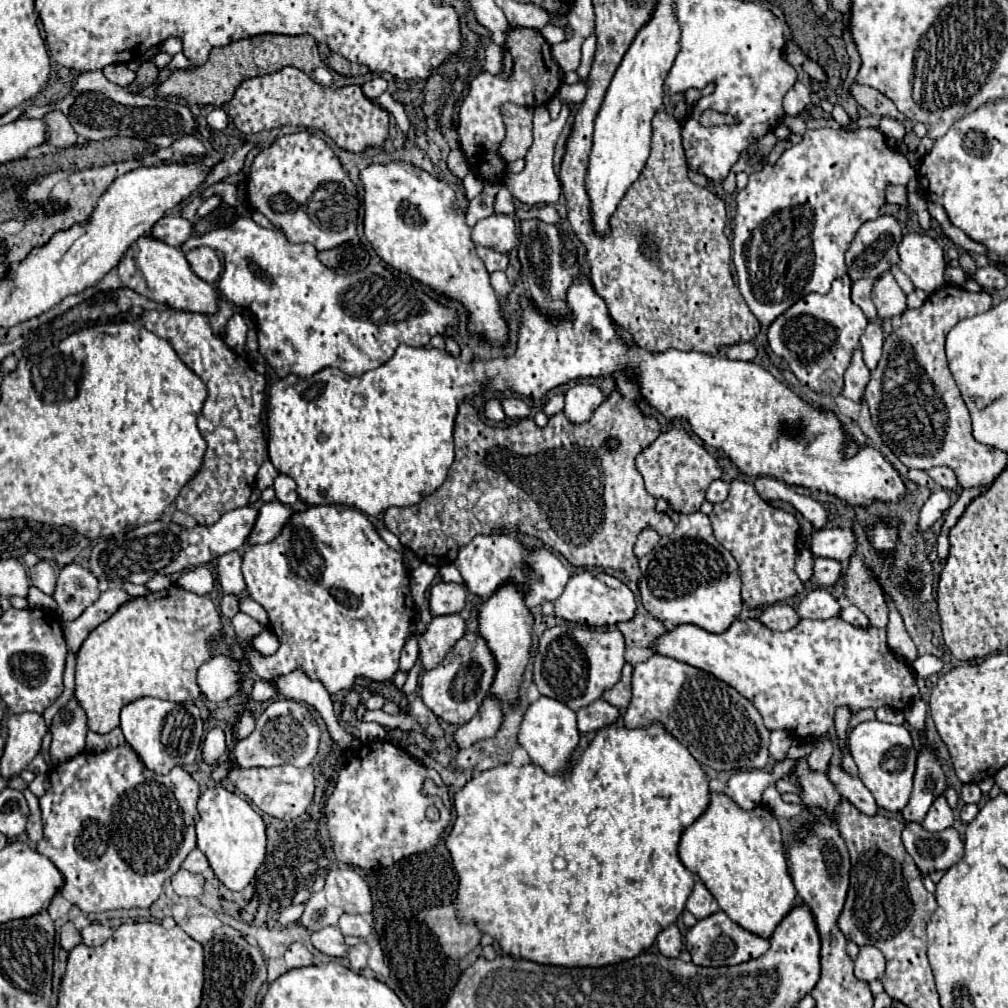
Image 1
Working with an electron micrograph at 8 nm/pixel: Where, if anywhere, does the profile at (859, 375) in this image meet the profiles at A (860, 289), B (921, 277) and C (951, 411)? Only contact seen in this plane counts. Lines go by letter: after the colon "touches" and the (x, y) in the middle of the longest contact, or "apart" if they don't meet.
A: apart
B: apart
C: touches (867, 385)

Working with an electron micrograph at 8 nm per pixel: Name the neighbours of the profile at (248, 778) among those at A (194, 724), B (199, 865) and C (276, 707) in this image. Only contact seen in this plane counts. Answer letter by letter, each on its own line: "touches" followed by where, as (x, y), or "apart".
A: apart
B: apart
C: touches (267, 766)

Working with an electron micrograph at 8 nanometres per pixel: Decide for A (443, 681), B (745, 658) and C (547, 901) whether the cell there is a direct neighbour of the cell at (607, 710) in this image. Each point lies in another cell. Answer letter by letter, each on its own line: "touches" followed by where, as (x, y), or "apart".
A: apart
B: apart
C: touches (604, 727)

